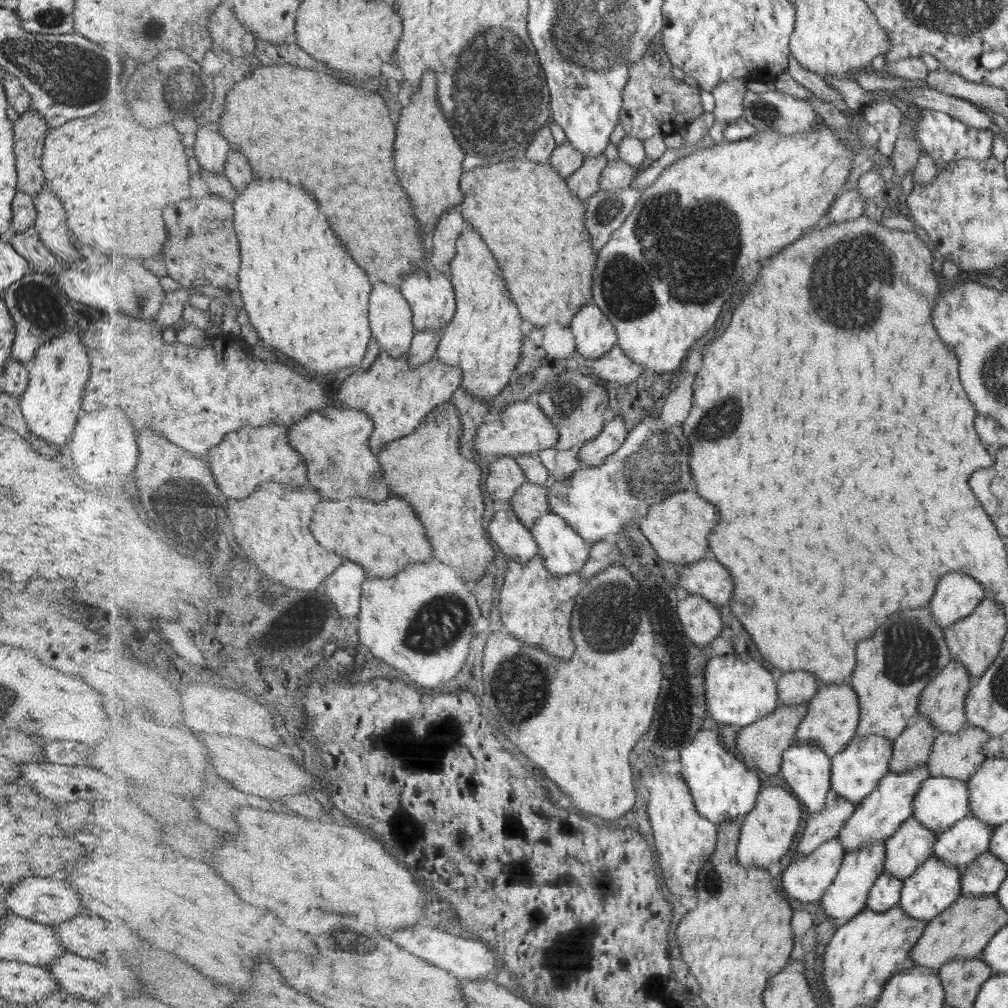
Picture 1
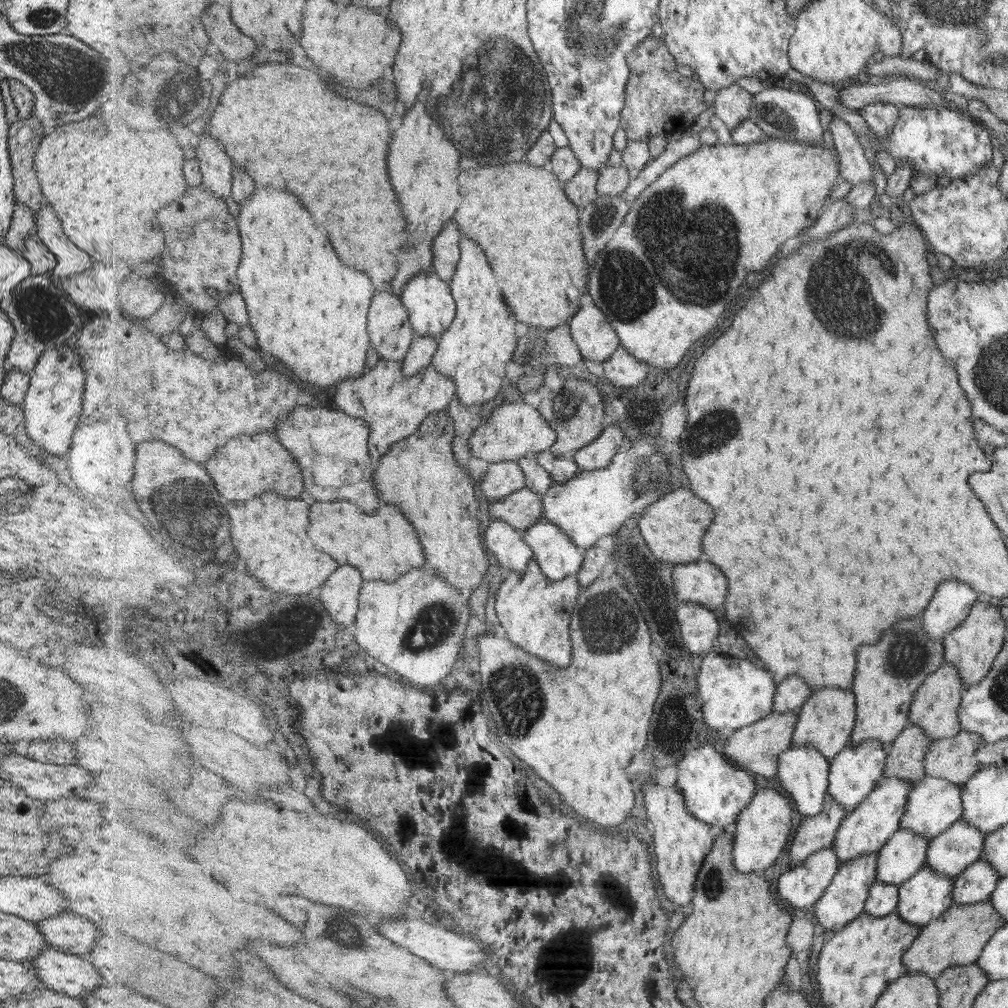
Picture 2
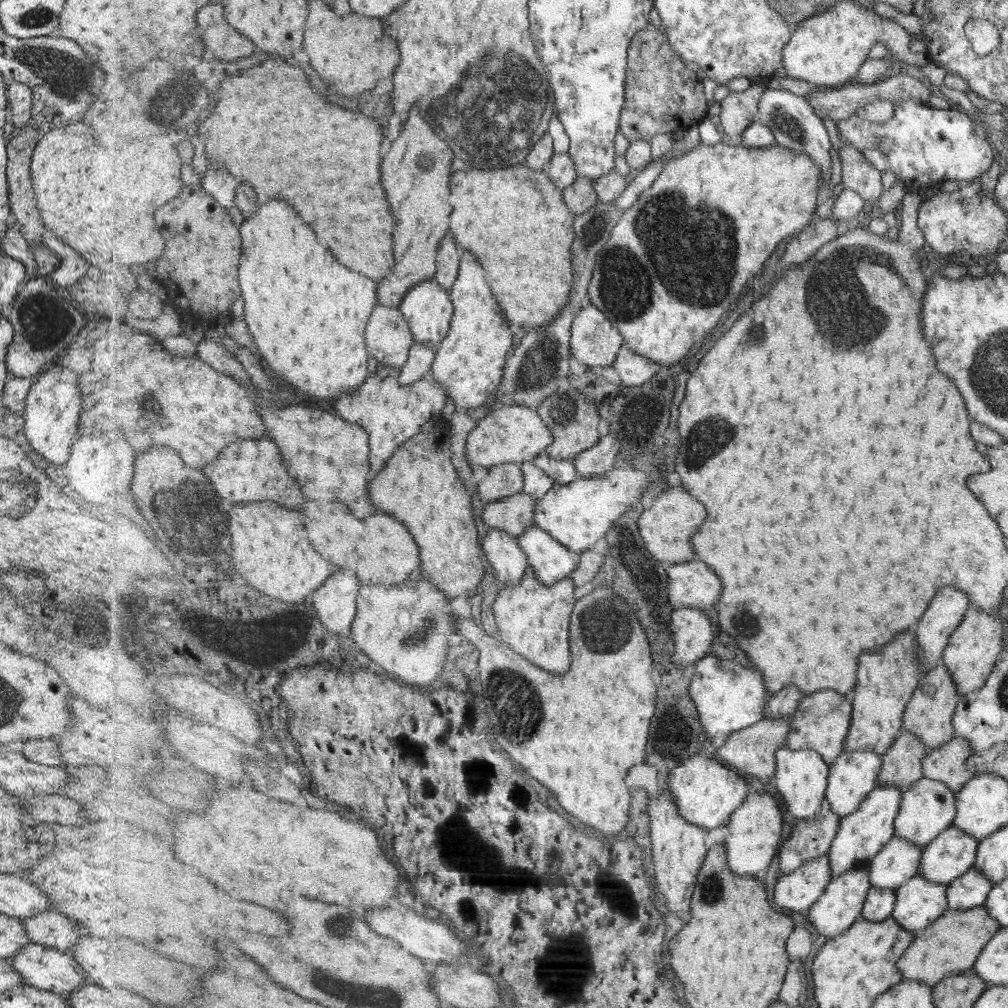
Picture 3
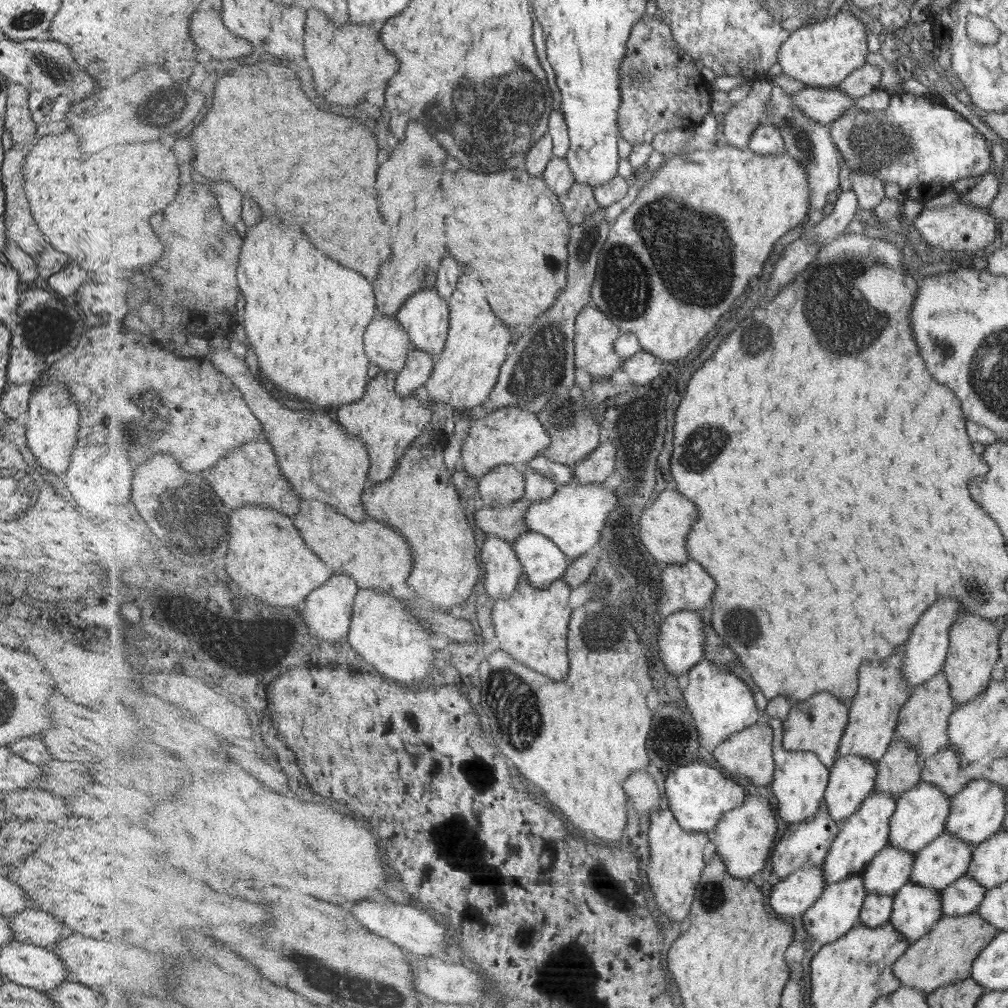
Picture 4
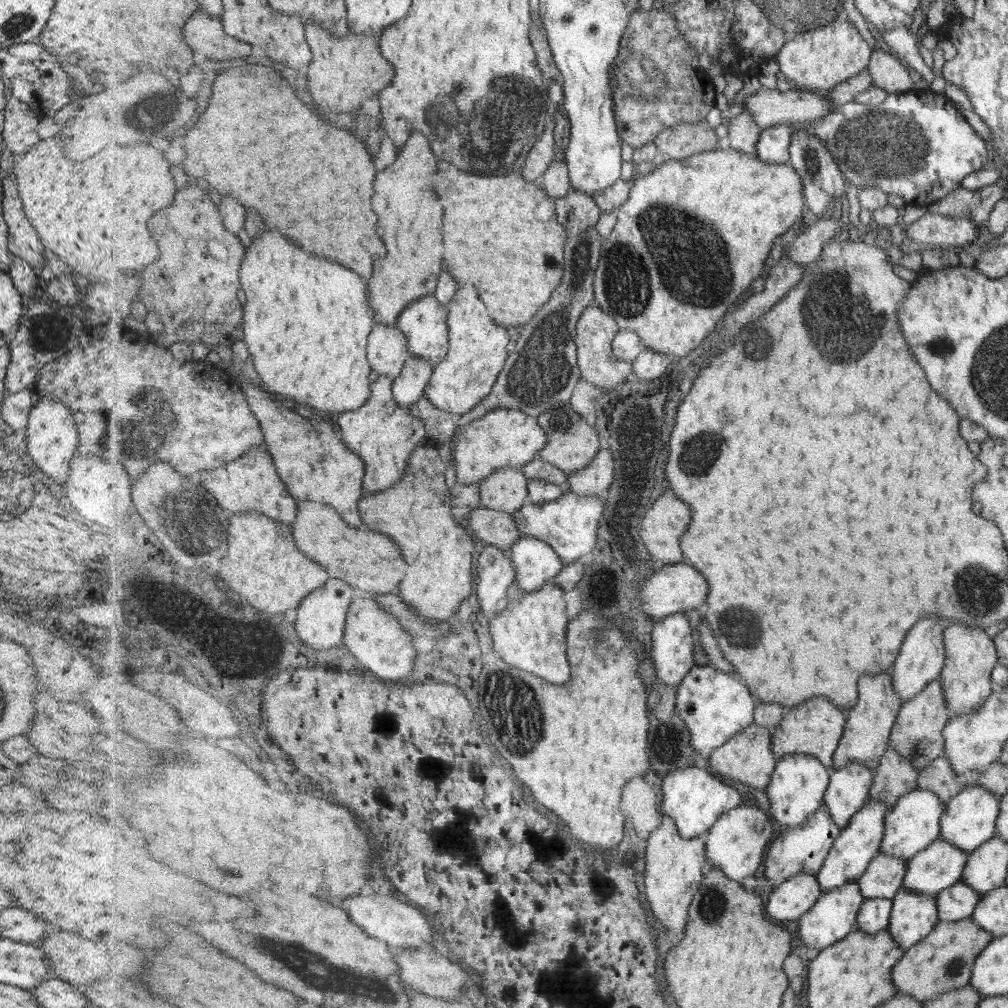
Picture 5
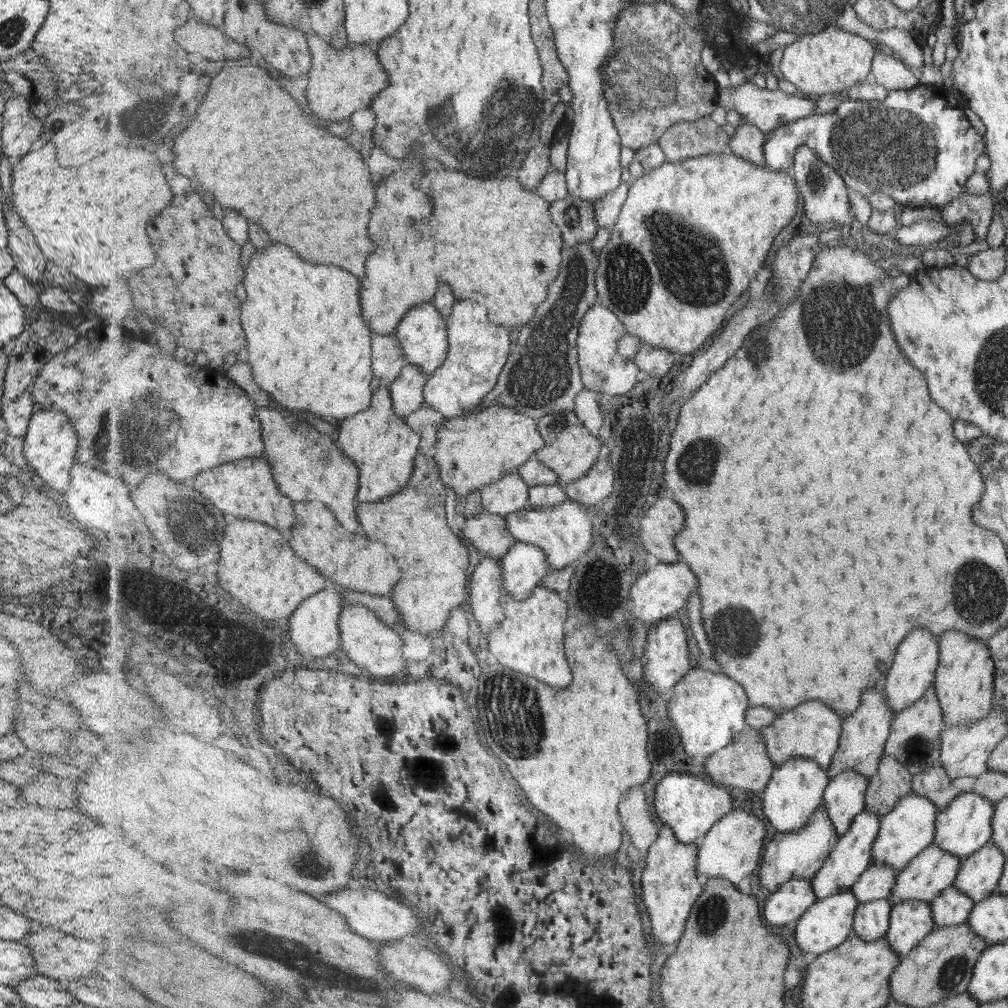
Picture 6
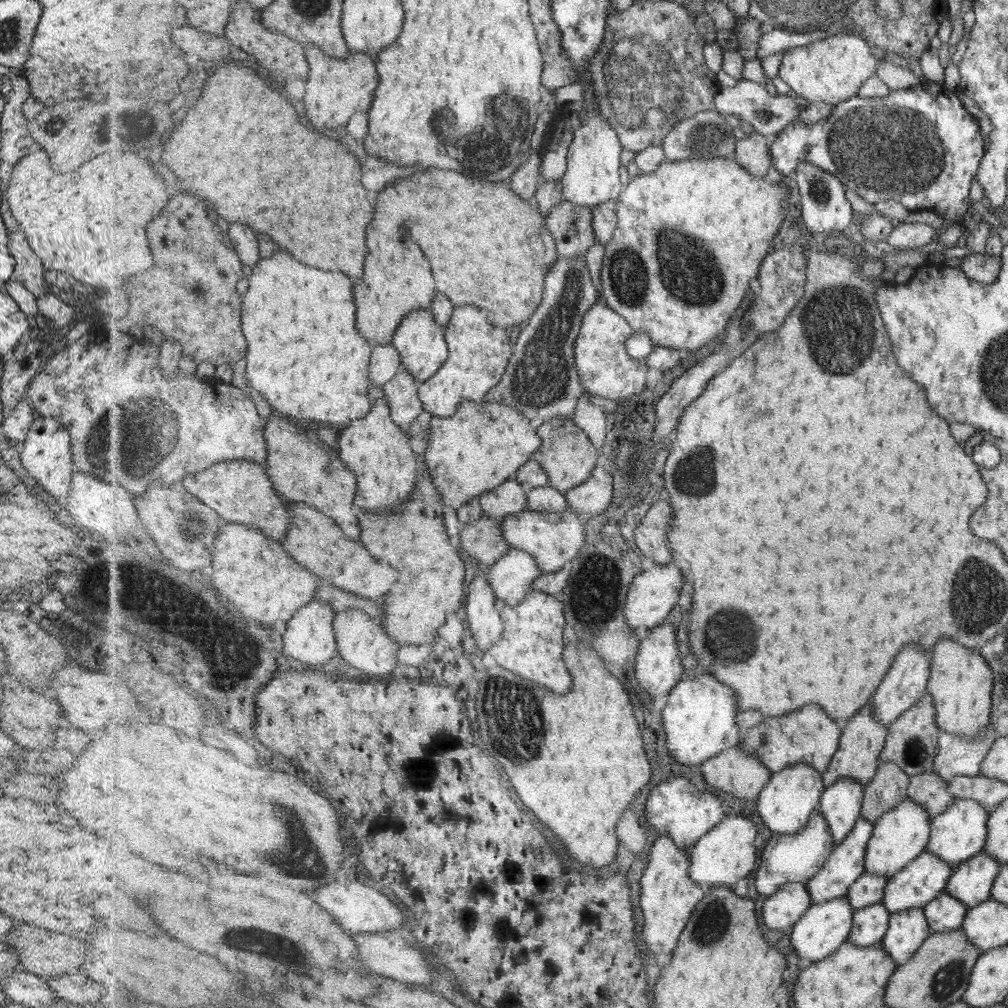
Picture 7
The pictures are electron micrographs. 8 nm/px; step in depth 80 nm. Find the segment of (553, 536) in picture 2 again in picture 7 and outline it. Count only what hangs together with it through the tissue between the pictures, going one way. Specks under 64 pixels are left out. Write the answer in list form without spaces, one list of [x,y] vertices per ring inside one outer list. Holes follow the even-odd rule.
[[[510,549],[495,564],[489,566],[489,582],[496,597],[512,607],[521,604],[542,575],[537,559],[521,549]]]

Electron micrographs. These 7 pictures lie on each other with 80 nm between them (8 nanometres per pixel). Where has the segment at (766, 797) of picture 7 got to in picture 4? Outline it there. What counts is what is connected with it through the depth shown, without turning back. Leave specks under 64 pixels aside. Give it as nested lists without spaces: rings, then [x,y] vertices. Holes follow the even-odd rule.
[[[726,662],[727,666],[734,674],[741,676],[753,690],[755,694],[755,704],[759,708],[759,712],[763,717],[763,722],[775,730],[775,740],[773,740],[773,758],[775,758],[775,776],[772,782],[772,792],[778,802],[778,815],[790,824],[800,823],[809,818],[813,818],[825,804],[826,790],[830,781],[831,768],[820,759],[816,752],[811,751],[790,751],[784,747],[783,742],[783,722],[779,718],[771,718],[766,714],[768,700],[762,694],[759,686],[755,684],[755,680],[750,672],[746,669],[734,664]]]

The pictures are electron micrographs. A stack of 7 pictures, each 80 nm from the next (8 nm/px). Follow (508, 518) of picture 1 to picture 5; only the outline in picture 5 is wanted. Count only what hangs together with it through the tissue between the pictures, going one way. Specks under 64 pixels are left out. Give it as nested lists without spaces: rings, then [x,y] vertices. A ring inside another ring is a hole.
[[[486,545],[478,558],[477,574],[479,606],[492,620],[510,601],[508,596],[516,582],[516,568],[508,551]]]

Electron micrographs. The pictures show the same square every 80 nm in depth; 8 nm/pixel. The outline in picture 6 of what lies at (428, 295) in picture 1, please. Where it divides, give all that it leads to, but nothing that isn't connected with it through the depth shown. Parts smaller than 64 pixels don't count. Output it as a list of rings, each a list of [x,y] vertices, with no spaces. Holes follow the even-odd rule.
[[[421,303],[409,309],[395,332],[405,349],[407,364],[421,368],[428,375],[434,374],[445,363],[450,351],[447,320],[435,306],[436,304]]]

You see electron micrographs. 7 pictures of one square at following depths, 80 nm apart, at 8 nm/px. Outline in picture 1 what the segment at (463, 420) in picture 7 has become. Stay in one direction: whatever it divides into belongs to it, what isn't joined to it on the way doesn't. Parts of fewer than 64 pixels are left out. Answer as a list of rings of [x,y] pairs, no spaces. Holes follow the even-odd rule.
[[[519,399],[507,405],[499,417],[491,423],[482,423],[474,441],[476,452],[483,458],[488,456],[517,457],[523,454],[538,455],[540,451],[553,448],[559,442],[560,432],[554,419],[547,418],[535,402]]]

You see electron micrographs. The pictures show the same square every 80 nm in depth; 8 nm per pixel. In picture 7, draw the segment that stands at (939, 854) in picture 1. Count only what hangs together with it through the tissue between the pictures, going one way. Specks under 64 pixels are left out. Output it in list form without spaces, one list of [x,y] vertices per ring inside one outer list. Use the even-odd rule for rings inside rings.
[[[925,851],[924,855],[919,856],[913,863],[909,863],[904,871],[889,880],[882,902],[890,914],[908,911],[911,908],[925,908],[946,890],[954,871],[955,868],[951,868],[945,860]]]

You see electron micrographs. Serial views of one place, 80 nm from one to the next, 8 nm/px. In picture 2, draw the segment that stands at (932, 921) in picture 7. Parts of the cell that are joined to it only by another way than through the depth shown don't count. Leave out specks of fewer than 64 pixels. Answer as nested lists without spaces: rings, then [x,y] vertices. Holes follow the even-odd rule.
[[[978,859],[954,878],[954,903],[977,904],[989,900],[1000,878],[988,862]]]

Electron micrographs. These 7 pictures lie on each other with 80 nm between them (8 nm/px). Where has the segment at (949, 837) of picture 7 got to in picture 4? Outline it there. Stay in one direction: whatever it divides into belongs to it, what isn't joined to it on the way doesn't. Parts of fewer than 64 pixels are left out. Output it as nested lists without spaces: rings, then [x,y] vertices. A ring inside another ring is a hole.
[[[985,779],[969,781],[963,790],[951,797],[952,814],[946,830],[971,847],[983,843],[1002,828],[1006,815],[1006,793],[998,784]]]

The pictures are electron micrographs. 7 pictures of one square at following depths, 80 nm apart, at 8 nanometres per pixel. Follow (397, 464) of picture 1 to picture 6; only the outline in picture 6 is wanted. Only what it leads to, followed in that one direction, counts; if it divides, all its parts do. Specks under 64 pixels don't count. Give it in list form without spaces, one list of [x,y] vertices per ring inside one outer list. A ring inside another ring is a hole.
[[[431,453],[419,454],[405,488],[381,502],[359,506],[365,532],[373,536],[373,540],[386,544],[389,552],[401,560],[401,568],[405,568],[405,576],[397,580],[397,588],[393,588],[393,592],[367,592],[387,596],[401,606],[402,624],[397,626],[399,636],[405,629],[426,636],[433,630],[442,629],[451,616],[451,610],[470,596],[471,588],[467,586],[469,548],[465,548],[465,542],[451,530],[447,522],[447,490],[439,468]]]

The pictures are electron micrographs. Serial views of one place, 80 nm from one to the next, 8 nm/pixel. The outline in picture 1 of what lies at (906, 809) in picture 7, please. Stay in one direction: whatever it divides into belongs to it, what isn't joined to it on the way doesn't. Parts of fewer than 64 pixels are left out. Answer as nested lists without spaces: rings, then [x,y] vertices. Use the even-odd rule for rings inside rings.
[[[930,776],[914,800],[914,816],[937,834],[971,814],[968,785],[949,777]]]

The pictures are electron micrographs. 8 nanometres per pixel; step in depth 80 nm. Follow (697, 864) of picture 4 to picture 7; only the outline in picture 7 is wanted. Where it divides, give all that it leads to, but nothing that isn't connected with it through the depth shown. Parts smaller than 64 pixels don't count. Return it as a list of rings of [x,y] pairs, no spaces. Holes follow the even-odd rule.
[[[669,835],[659,836],[650,848],[649,862],[641,880],[641,909],[646,918],[642,935],[655,954],[673,952],[687,923],[707,894],[705,888],[689,878],[690,856],[690,850],[679,848]]]

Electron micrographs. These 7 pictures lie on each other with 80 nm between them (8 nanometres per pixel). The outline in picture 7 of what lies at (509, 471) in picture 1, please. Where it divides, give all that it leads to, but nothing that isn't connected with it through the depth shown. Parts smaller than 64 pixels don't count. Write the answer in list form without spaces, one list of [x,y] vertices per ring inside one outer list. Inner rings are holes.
[[[517,478],[505,481],[499,487],[479,496],[482,514],[495,522],[503,522],[511,513],[529,510],[528,488]]]

